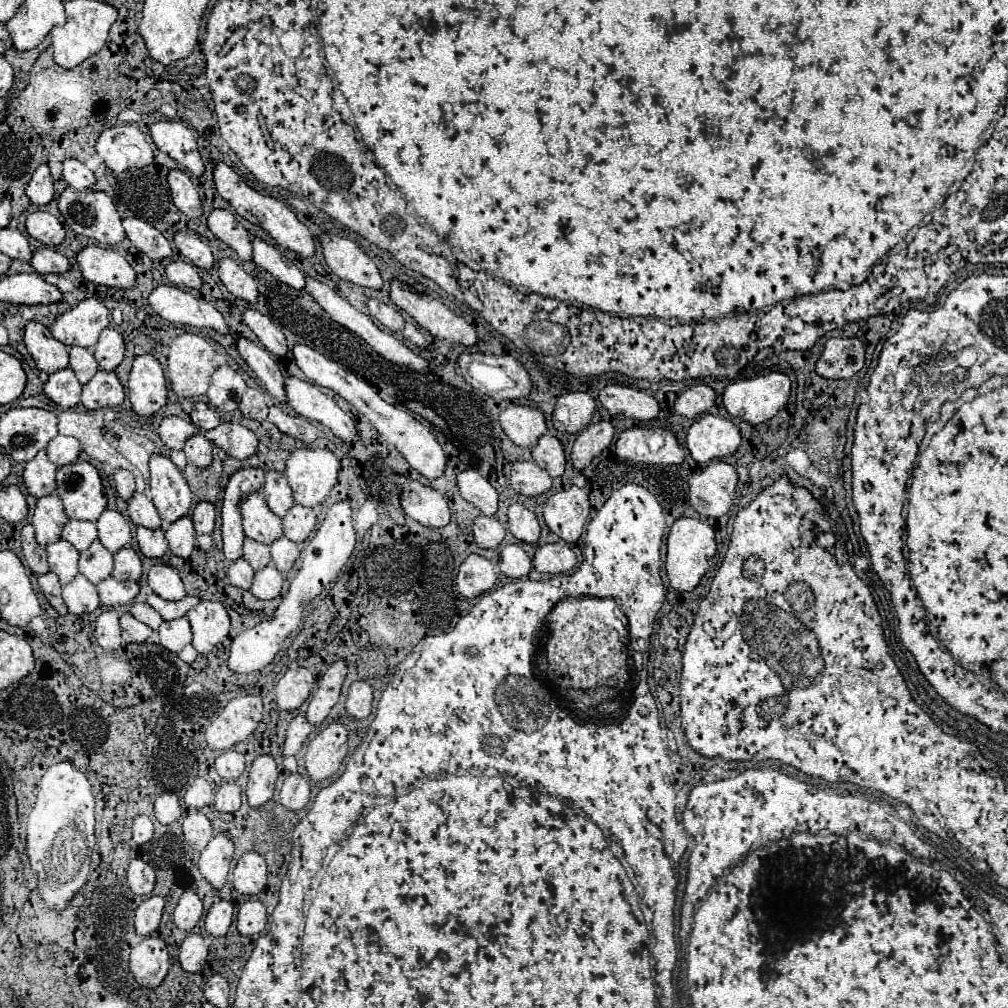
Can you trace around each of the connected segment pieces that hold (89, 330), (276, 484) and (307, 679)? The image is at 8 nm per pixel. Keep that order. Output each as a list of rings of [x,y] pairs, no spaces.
[[[94,298],[82,300],[72,310],[62,314],[52,326],[52,336],[66,346],[92,348],[100,332],[108,326],[108,308]]]
[[[276,470],[266,472],[266,482],[262,486],[262,496],[264,496],[266,504],[270,506],[270,510],[280,518],[286,516],[286,512],[294,506],[290,484],[284,478],[284,474],[276,472]]]
[[[306,668],[288,670],[276,684],[276,704],[282,710],[296,710],[310,696],[314,676]]]

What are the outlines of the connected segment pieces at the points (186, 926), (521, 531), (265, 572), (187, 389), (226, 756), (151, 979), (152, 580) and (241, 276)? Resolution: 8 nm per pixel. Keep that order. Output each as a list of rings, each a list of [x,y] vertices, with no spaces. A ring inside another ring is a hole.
[[[186,890],[182,896],[180,896],[180,900],[178,900],[178,904],[176,904],[176,908],[174,908],[174,914],[172,914],[172,922],[180,928],[180,930],[186,930],[186,932],[190,932],[196,924],[198,924],[198,920],[202,918],[202,900],[192,892],[192,890]]]
[[[514,502],[508,506],[508,528],[514,534],[514,538],[522,540],[522,542],[538,542],[540,538],[540,524],[538,518],[524,508],[520,502]]]
[[[268,564],[268,568],[262,568],[260,572],[254,574],[254,582],[252,582],[250,592],[256,598],[272,600],[280,594],[280,590],[282,590],[282,574],[272,564]]]
[[[182,334],[172,340],[168,352],[168,378],[178,398],[206,394],[216,370],[212,364],[214,348],[198,334]]]
[[[226,750],[216,758],[216,772],[226,780],[236,780],[244,772],[244,756],[234,750]]]
[[[148,936],[130,952],[130,972],[140,986],[156,988],[164,980],[170,968],[170,958],[166,942],[154,936]]]
[[[156,564],[148,572],[148,586],[154,594],[158,594],[164,600],[182,600],[186,596],[184,584],[174,568],[166,564]]]
[[[222,258],[218,264],[218,274],[220,274],[220,280],[228,288],[230,294],[246,300],[248,304],[256,304],[256,300],[258,300],[256,282],[252,280],[250,274],[244,272],[244,268],[236,260]]]

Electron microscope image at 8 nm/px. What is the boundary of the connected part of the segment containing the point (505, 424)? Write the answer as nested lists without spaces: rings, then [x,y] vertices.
[[[510,404],[500,412],[500,426],[514,444],[526,448],[532,448],[532,444],[546,434],[544,414],[538,408],[520,404]]]

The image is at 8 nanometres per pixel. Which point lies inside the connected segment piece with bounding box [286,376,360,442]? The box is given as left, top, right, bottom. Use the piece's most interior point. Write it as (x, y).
(307, 399)

